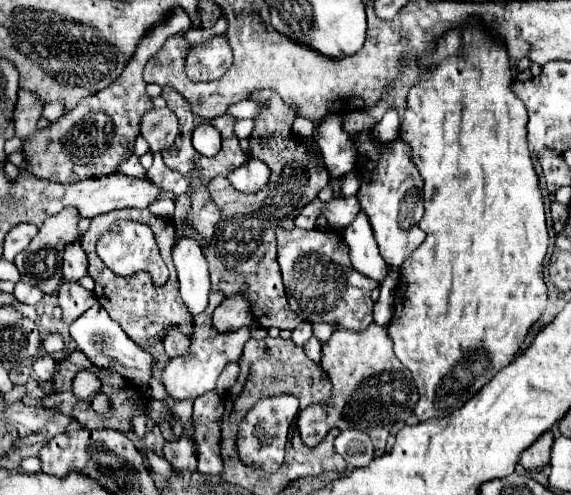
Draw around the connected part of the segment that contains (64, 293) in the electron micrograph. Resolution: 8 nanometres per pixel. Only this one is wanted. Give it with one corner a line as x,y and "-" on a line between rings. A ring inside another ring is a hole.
65,281
59,287
59,305
63,309
63,321
71,323
83,315
95,303
95,295
83,289
77,281

